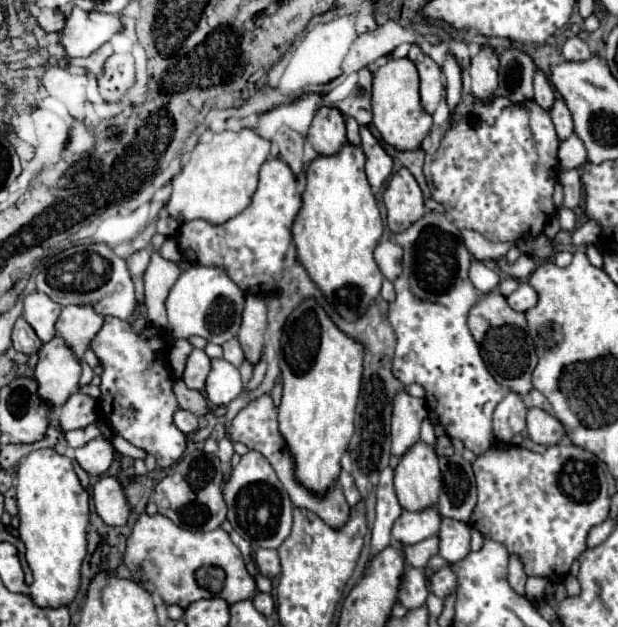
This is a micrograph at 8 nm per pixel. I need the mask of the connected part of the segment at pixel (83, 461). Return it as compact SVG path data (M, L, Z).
M95 438L95 440L87 442L85 446L77 448L75 458L77 458L77 462L83 466L83 470L87 474L101 476L111 466L111 462L115 458L115 448L113 448L111 440Z

